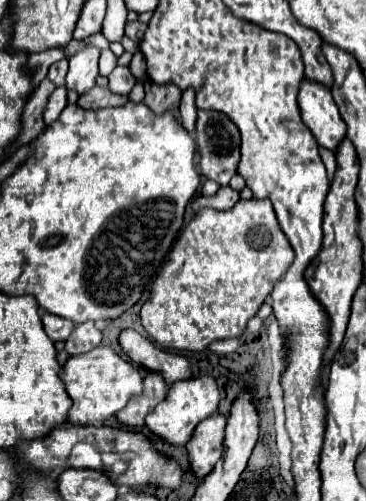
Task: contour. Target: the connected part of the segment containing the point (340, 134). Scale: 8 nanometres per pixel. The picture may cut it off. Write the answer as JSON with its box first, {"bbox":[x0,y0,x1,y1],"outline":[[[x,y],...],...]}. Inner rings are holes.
{"bbox":[299,81,345,151],"outline":[[[303,81],[299,91],[299,107],[303,123],[311,129],[317,143],[329,151],[337,151],[345,139],[345,121],[341,119],[331,91],[319,83]]]}

